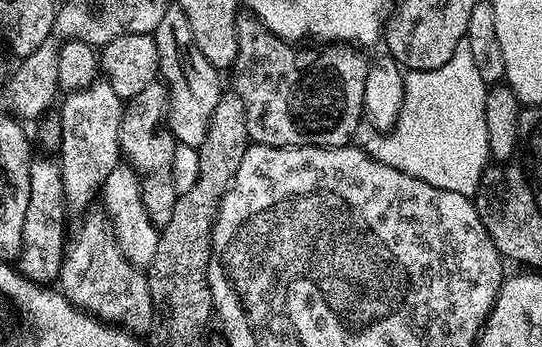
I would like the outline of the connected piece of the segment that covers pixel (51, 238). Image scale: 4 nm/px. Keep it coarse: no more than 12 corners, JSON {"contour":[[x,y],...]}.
{"contour":[[35,158],[24,216],[22,275],[50,285],[66,256],[62,169]]}

